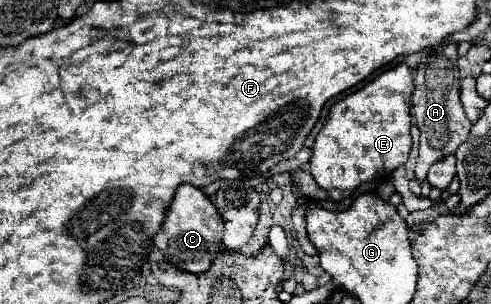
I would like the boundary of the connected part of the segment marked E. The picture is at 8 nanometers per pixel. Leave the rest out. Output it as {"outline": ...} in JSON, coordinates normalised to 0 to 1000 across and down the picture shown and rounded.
{"outline":[[[813,211],[674,349],[629,526],[629,566],[670,655],[711,648],[739,599],[784,586],[829,533],[837,493],[837,303],[837,230],[829,211]]]}

